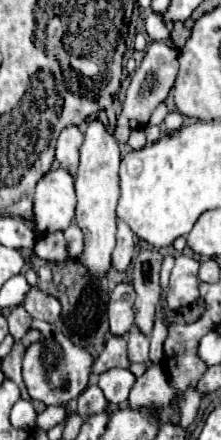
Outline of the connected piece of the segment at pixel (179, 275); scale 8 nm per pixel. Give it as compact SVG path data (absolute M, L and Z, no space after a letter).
M180 254L176 258L176 264L170 272L170 284L168 284L168 308L178 310L182 306L192 304L198 294L198 268L200 260L190 254Z

